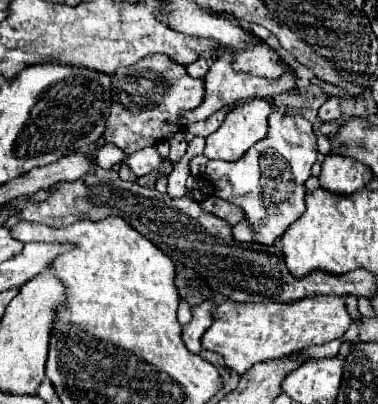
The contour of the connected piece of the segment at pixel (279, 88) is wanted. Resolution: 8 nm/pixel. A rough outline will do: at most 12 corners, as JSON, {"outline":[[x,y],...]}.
{"outline":[[230,53],[204,77],[204,101],[182,113],[180,127],[204,121],[240,99],[272,99],[294,89],[288,69],[270,81],[234,73]]}

